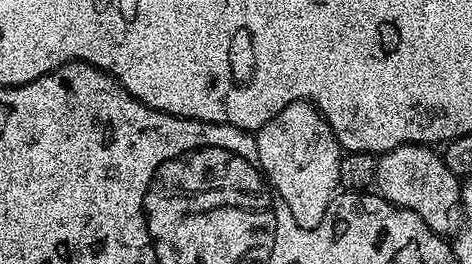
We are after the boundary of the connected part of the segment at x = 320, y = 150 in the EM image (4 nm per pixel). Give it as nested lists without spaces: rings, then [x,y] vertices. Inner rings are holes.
[[[309,101],[290,103],[258,129],[255,140],[263,175],[288,206],[301,229],[314,229],[323,221],[339,189],[339,162],[342,149],[330,124]]]

